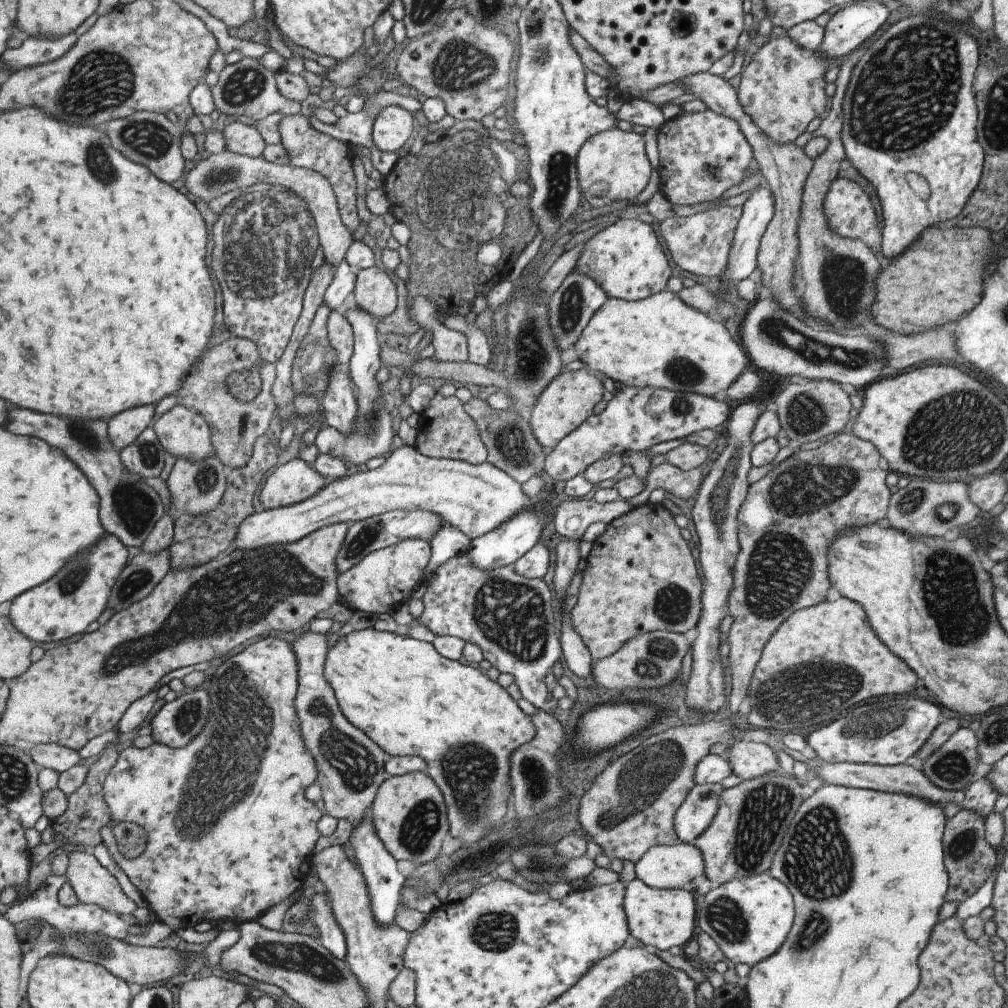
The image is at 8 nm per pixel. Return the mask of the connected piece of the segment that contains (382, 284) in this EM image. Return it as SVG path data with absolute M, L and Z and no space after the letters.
M376 267L356 272L350 299L375 320L385 318L395 310L396 290L391 278Z

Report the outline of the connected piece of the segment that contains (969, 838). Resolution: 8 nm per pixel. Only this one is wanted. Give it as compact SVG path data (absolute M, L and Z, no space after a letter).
M958 810L958 812L947 819L943 828L943 834L941 838L941 846L943 846L943 866L945 872L947 872L948 884L947 892L945 892L945 900L943 902L961 902L966 898L969 898L983 882L985 878L989 876L993 864L995 864L994 848L991 848L983 834L984 820L981 816L977 816L975 812L971 810Z

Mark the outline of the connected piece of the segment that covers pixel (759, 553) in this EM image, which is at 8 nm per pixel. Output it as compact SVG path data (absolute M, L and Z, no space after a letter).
M839 432L826 438L825 442L821 444L821 446L817 446L817 448L800 450L787 456L787 458L781 460L779 464L773 466L760 480L748 485L745 498L743 502L741 502L741 506L739 506L736 514L739 552L737 552L737 556L735 556L735 562L733 562L733 568L731 568L731 590L729 590L729 594L727 594L727 610L729 610L729 616L732 618L730 628L728 632L725 633L726 644L729 647L727 660L729 662L728 669L731 676L731 692L728 702L731 713L739 711L739 703L744 697L745 692L747 692L751 673L757 662L759 662L759 658L761 658L761 650L763 650L765 642L771 638L771 634L777 630L777 626L783 624L795 610L809 608L810 606L815 606L825 601L825 592L831 587L829 578L825 576L825 570L827 570L827 548L831 546L831 540L833 540L841 530L847 530L847 528L851 528L851 526L867 526L867 524L884 522L888 500L891 495L888 486L884 482L886 472L887 468L883 463L883 459L879 456L879 452L877 452L873 444L857 438L853 433L846 434L845 432Z

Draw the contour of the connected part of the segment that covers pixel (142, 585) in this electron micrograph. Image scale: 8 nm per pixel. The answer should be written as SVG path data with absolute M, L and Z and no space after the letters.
M165 548L159 554L141 550L132 552L123 570L113 582L109 590L109 600L103 610L109 609L115 614L143 600L169 569L167 550L168 548Z

